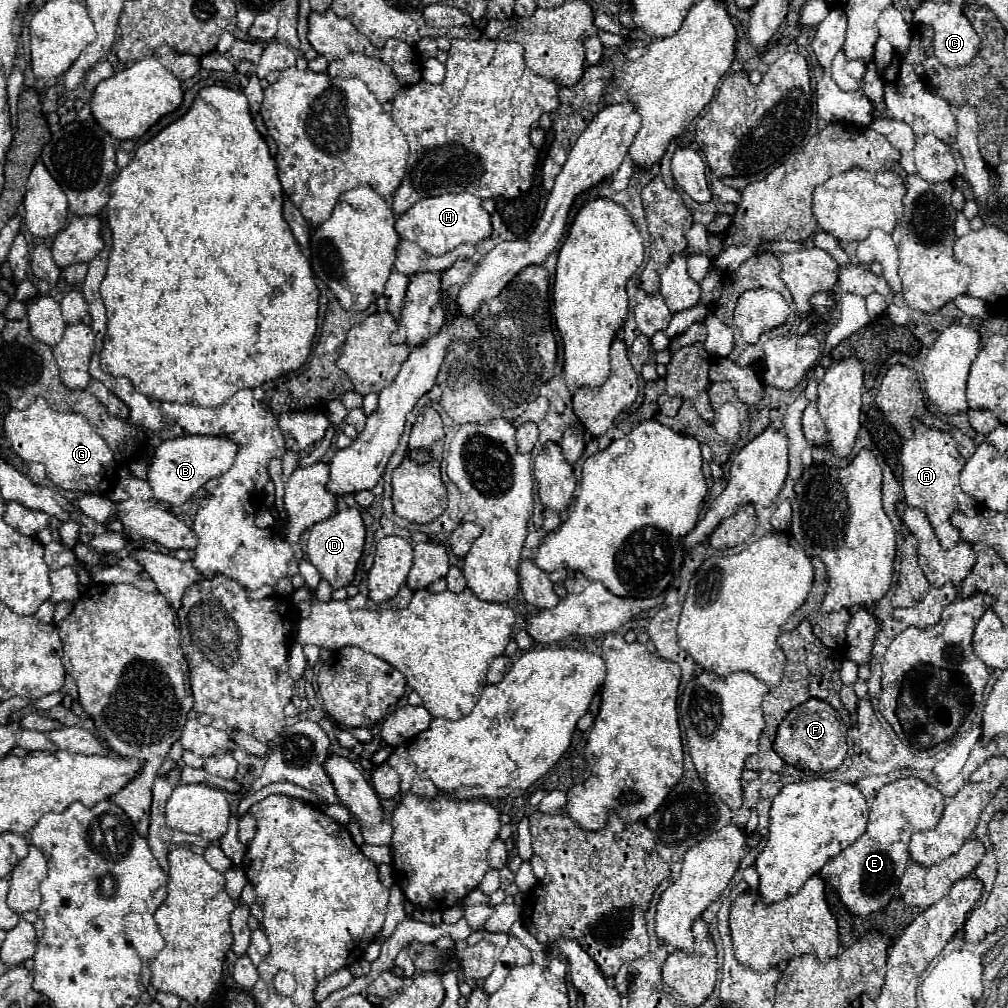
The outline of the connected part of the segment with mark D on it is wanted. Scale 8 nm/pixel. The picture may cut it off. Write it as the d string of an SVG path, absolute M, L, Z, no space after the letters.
M342 509L310 529L306 541L306 557L312 561L312 565L318 569L324 581L328 581L334 589L344 589L354 581L364 543L366 531L358 509Z

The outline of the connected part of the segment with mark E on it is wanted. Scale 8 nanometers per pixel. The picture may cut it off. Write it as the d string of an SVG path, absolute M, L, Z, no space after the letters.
M904 777L880 787L872 801L866 833L850 843L842 853L832 857L820 875L832 883L850 911L868 915L886 905L898 891L900 877L910 861L910 837L916 831L932 829L944 809L944 795L920 777Z

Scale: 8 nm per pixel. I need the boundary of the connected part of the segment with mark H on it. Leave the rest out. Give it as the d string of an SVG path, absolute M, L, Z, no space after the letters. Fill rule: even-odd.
M472 193L458 195L440 195L440 197L424 197L416 205L412 205L396 223L396 229L402 239L410 239L426 249L430 255L444 255L454 251L464 243L480 243L482 239L492 235L490 213L480 205L482 201Z

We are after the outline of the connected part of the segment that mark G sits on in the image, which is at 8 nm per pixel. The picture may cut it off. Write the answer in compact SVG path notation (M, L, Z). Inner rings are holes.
M38 397L28 409L12 409L6 415L4 433L22 459L46 465L46 473L54 485L94 495L106 495L110 491L110 485L106 485L106 469L114 459L114 451L90 427L84 415L58 413L44 397Z

